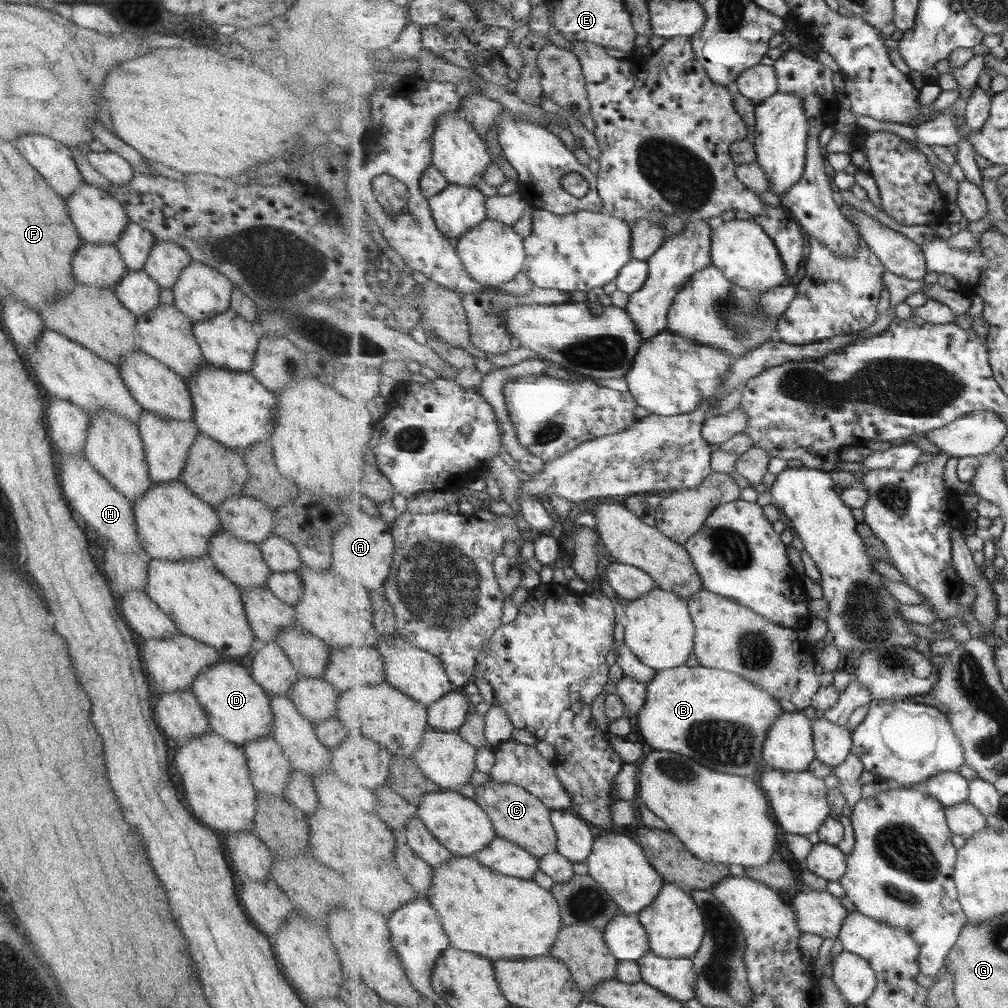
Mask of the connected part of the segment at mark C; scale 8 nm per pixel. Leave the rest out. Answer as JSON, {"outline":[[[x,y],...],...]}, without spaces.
{"outline":[[[492,778],[475,789],[475,800],[487,811],[497,836],[514,841],[539,859],[545,854],[558,851],[558,832],[552,823],[552,809],[541,799],[517,784],[497,782]]]}

